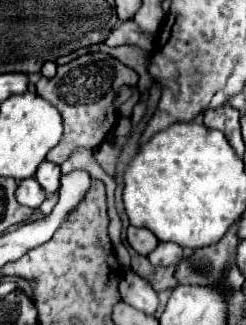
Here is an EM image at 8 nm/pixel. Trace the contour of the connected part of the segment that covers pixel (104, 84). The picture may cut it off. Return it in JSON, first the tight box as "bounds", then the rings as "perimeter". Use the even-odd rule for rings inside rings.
{"bounds":[36,53,138,165],"perimeter":[[[86,53],[66,65],[58,65],[58,71],[52,79],[46,81],[46,77],[40,77],[40,81],[36,83],[36,91],[60,111],[64,127],[60,143],[48,153],[46,159],[62,165],[76,147],[96,149],[118,121],[118,113],[112,101],[116,97],[116,89],[120,89],[120,85],[124,83],[136,85],[138,73],[106,53]]]}

